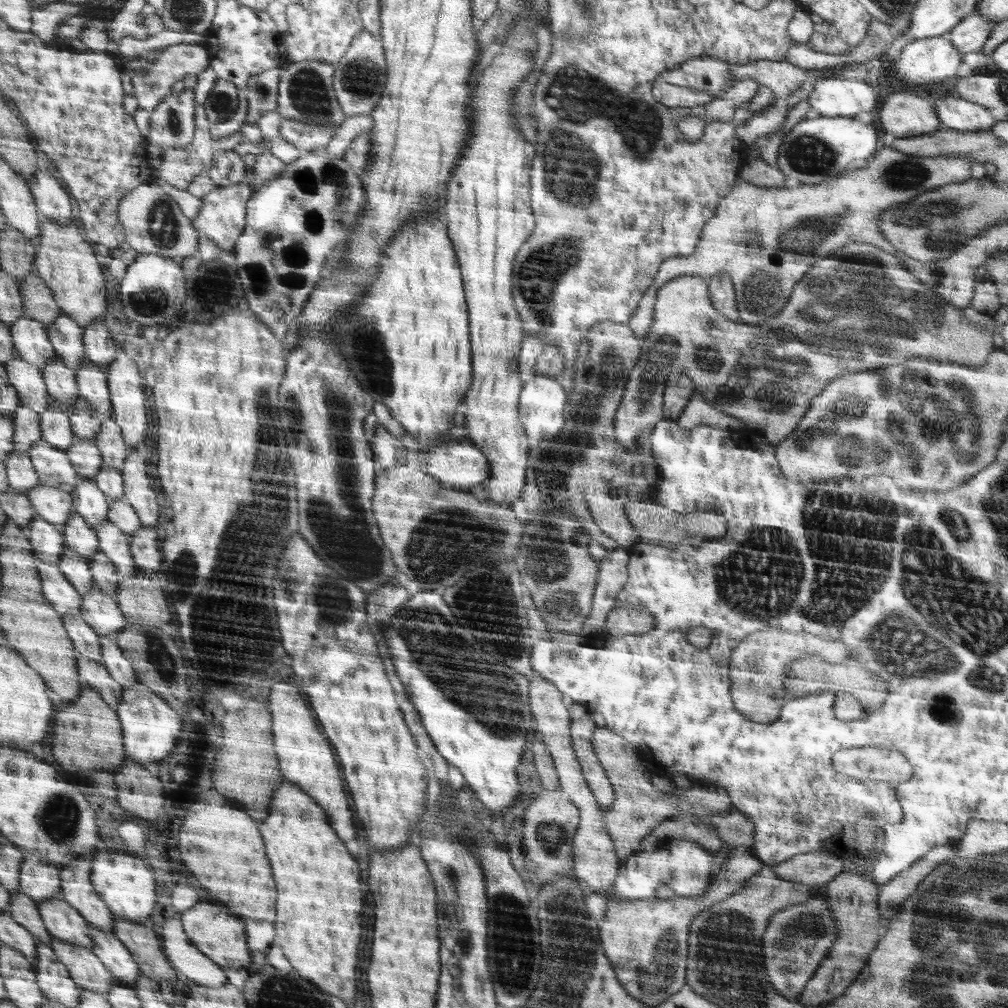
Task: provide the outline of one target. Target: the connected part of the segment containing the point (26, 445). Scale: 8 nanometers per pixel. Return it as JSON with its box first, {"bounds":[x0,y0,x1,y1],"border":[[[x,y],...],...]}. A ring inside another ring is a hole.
{"bounds":[15,407,44,452],"border":[[[20,407],[16,411],[15,443],[18,450],[30,452],[31,448],[44,439],[44,429],[42,429],[42,416],[39,412],[30,407]]]}

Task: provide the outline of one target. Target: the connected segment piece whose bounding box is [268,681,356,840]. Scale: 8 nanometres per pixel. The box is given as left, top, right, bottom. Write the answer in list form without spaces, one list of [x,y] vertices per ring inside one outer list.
[[[279,681],[272,686],[272,692],[268,696],[270,700],[270,710],[274,710],[274,742],[278,742],[278,758],[282,758],[282,774],[286,774],[285,780],[294,782],[296,786],[302,786],[302,790],[310,790],[316,802],[320,806],[326,806],[330,822],[334,822],[334,830],[338,830],[338,836],[342,840],[352,840],[356,838],[356,828],[354,828],[354,816],[350,812],[348,804],[348,794],[344,792],[344,782],[342,774],[338,768],[338,762],[332,754],[330,744],[318,730],[318,724],[298,692],[299,688],[288,684],[288,681]]]

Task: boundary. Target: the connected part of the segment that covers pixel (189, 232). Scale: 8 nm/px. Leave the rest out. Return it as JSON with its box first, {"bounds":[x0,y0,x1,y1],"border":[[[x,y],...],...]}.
{"bounds":[121,181,201,263],"border":[[[155,181],[139,186],[125,197],[121,204],[121,221],[127,232],[127,242],[140,255],[160,254],[183,263],[201,252],[201,232],[193,220],[182,212],[180,204]]]}

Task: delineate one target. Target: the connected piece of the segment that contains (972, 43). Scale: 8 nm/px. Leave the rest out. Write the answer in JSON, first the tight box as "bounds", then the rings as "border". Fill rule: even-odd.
{"bounds":[949,12,1000,54],"border":[[[974,12],[963,20],[956,28],[949,32],[953,47],[966,54],[966,52],[979,52],[984,46],[990,32],[998,26],[1000,21],[988,21],[982,15]]]}

